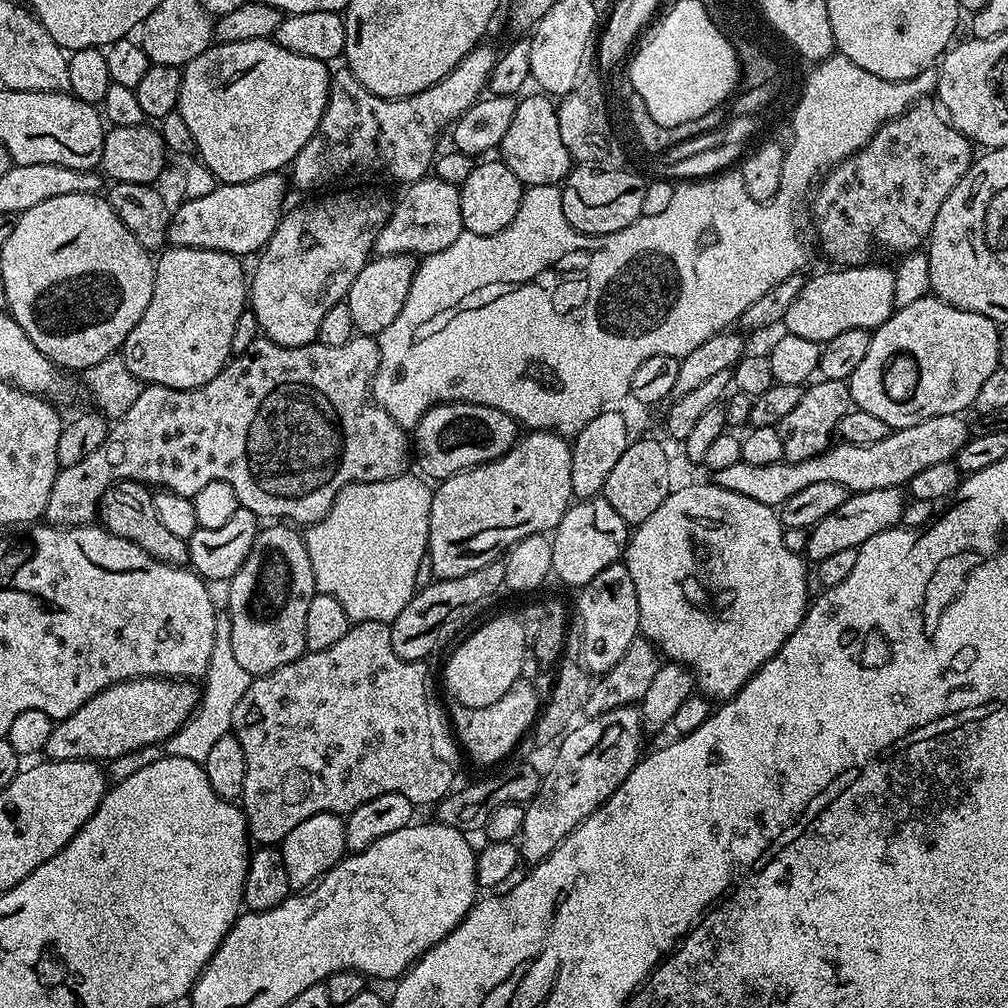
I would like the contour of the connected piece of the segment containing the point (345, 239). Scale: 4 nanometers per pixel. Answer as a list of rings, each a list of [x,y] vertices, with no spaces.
[[[335,192],[309,199],[312,201],[301,208],[289,207],[281,215],[274,234],[259,253],[256,273],[253,276],[251,273],[250,310],[258,318],[261,333],[276,344],[293,348],[316,340],[318,325],[322,323],[323,316],[347,297],[354,278],[362,274],[373,255],[378,234],[388,221],[390,204],[386,201],[376,196]]]

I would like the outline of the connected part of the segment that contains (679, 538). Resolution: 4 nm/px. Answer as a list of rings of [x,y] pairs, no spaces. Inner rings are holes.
[[[715,482],[688,484],[685,488],[679,488],[668,493],[662,506],[658,506],[658,510],[654,510],[654,514],[650,514],[650,518],[646,518],[646,522],[635,525],[622,560],[630,570],[630,578],[634,578],[634,590],[638,590],[642,636],[655,645],[669,661],[684,665],[695,677],[695,683],[703,695],[713,701],[723,702],[732,699],[739,688],[767,660],[774,658],[774,654],[778,654],[778,650],[782,650],[786,638],[790,638],[790,634],[794,634],[794,630],[798,630],[810,603],[810,595],[808,596],[810,568],[807,568],[809,565],[801,553],[786,550],[785,527],[780,522],[777,509],[766,506],[762,502],[754,502],[754,498],[746,498],[746,494],[734,494],[734,490],[726,490]]]

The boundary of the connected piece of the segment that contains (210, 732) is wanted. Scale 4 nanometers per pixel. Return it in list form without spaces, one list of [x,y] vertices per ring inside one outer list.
[[[219,613],[215,620],[215,638],[213,651],[210,654],[210,664],[204,675],[204,688],[196,711],[174,735],[164,744],[167,755],[190,758],[196,763],[203,763],[210,754],[211,747],[224,736],[229,735],[232,729],[232,718],[235,706],[246,690],[252,685],[254,677],[248,670],[243,669],[235,660],[234,648],[230,639],[230,620],[227,613]]]

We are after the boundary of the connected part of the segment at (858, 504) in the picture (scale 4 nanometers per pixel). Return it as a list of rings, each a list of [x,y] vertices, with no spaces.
[[[898,488],[866,490],[849,494],[846,502],[842,502],[842,506],[834,510],[834,514],[826,514],[826,518],[822,518],[822,522],[818,522],[809,531],[807,559],[819,562],[822,558],[830,558],[830,554],[838,550],[859,549],[861,544],[874,538],[874,534],[882,534],[888,528],[897,527],[904,513],[905,503],[905,493]]]

